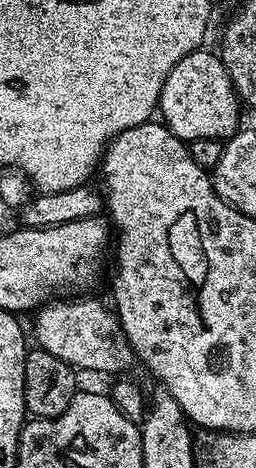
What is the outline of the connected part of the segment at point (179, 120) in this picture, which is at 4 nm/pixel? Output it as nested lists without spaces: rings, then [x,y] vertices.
[[[199,49],[181,58],[165,79],[158,111],[167,128],[182,142],[192,140],[230,138],[236,129],[240,104],[217,52]]]

